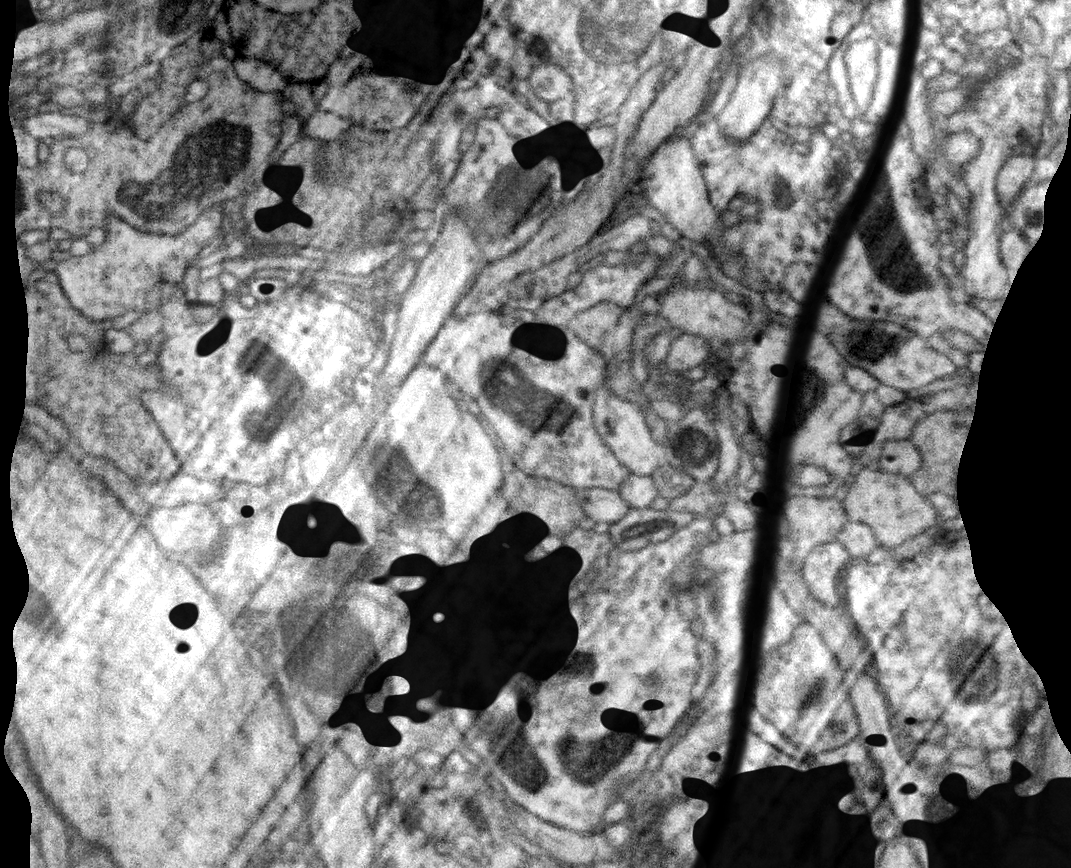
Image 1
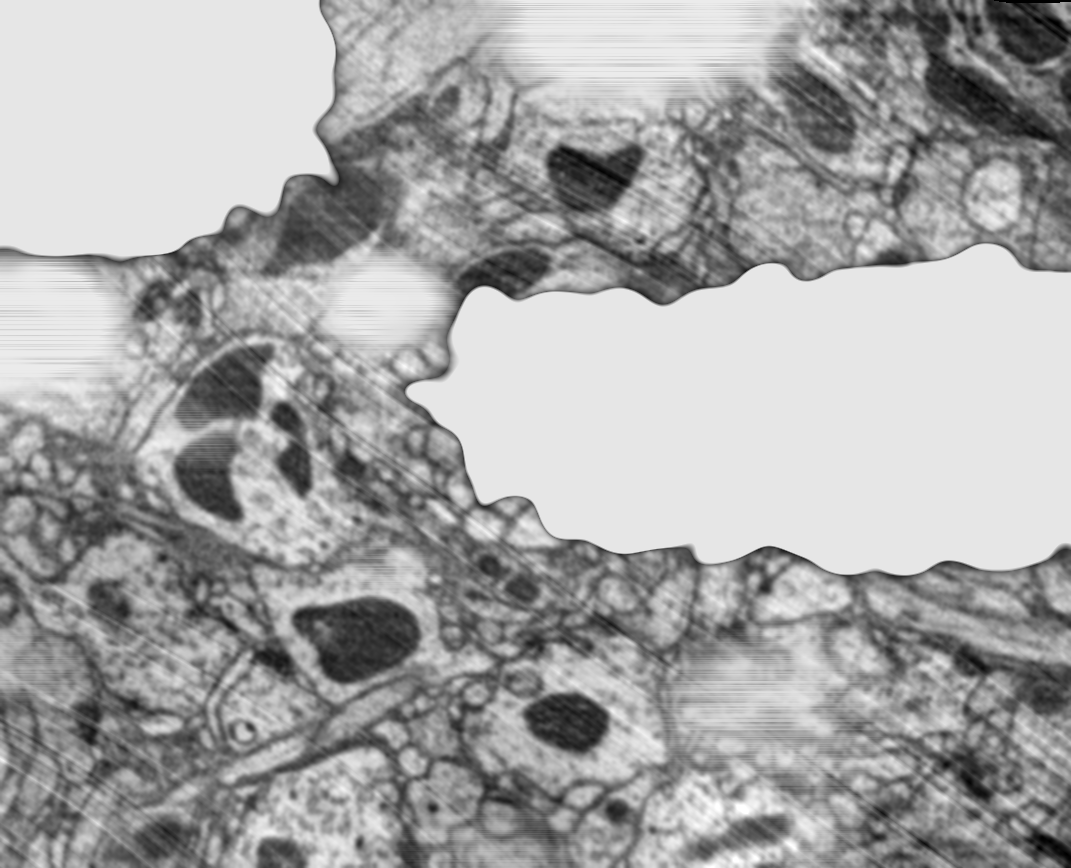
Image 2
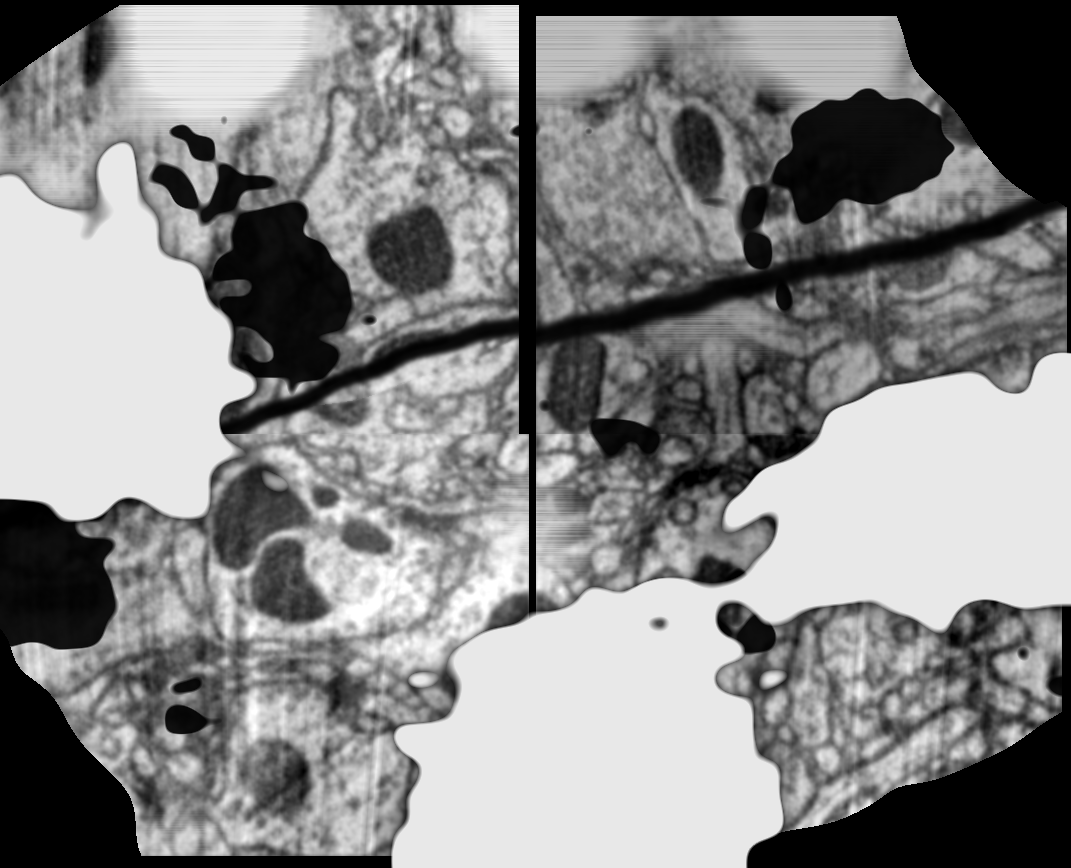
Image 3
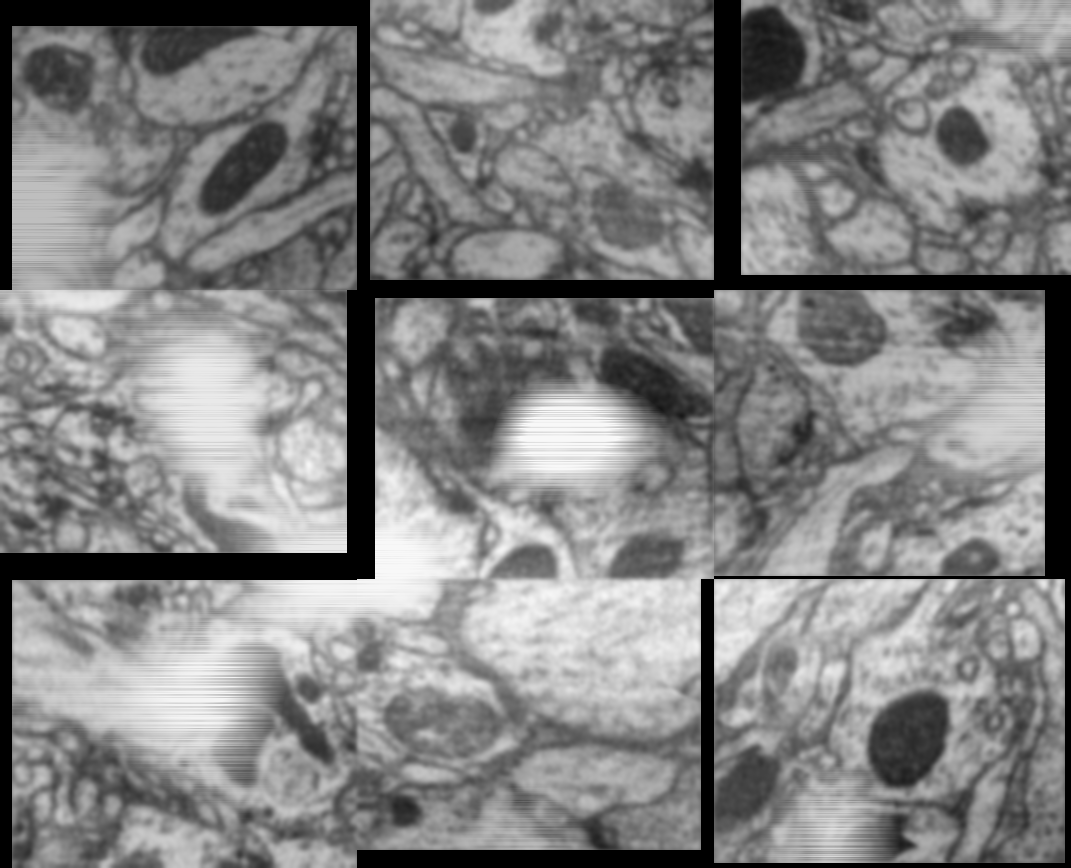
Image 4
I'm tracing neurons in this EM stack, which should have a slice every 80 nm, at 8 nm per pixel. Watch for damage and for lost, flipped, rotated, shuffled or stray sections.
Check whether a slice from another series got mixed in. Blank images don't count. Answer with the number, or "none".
none

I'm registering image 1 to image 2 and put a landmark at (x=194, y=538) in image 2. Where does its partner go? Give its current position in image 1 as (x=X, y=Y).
(x=661, y=770)

